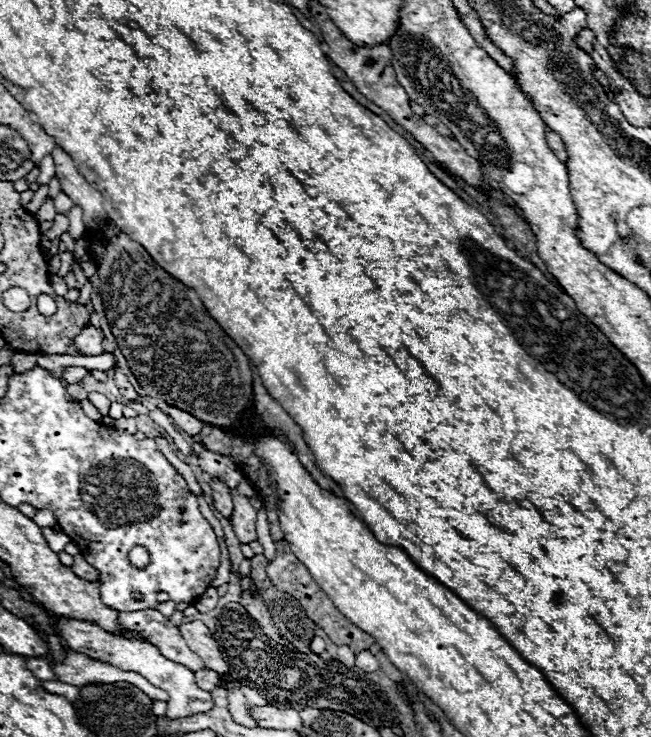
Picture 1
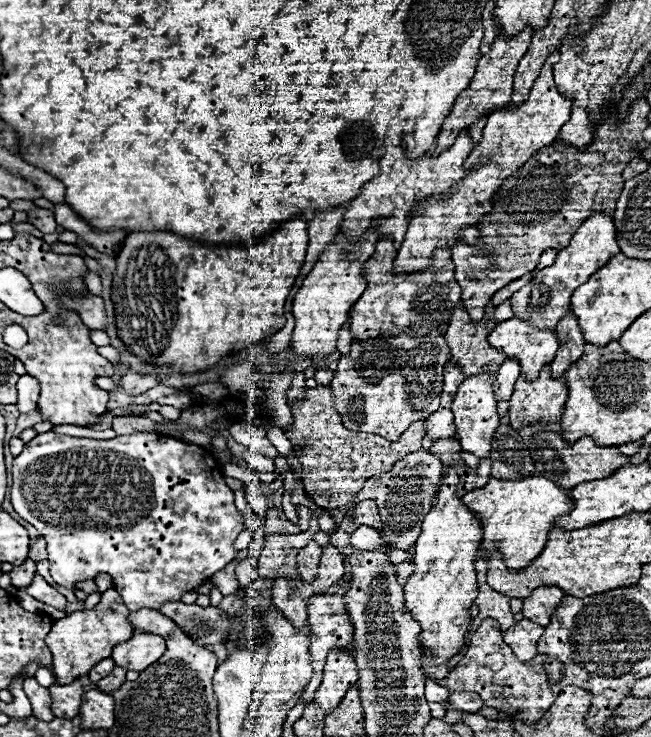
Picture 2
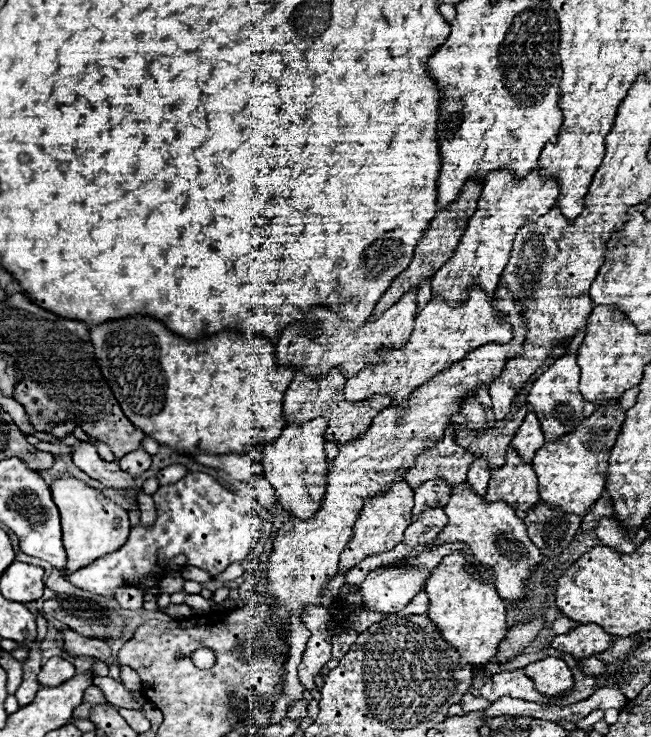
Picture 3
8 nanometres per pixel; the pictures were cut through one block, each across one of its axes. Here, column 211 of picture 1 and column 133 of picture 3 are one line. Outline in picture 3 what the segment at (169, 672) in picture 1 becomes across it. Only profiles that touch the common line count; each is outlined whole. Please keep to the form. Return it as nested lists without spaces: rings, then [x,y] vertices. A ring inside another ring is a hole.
[[[94,676],[94,686],[98,686],[98,688],[104,692],[106,700],[108,700],[112,706],[116,706],[116,708],[142,710],[144,704],[146,704],[144,698],[134,700],[134,696],[130,694],[130,690],[126,690],[124,684],[116,682],[116,680],[110,678],[110,676]]]

